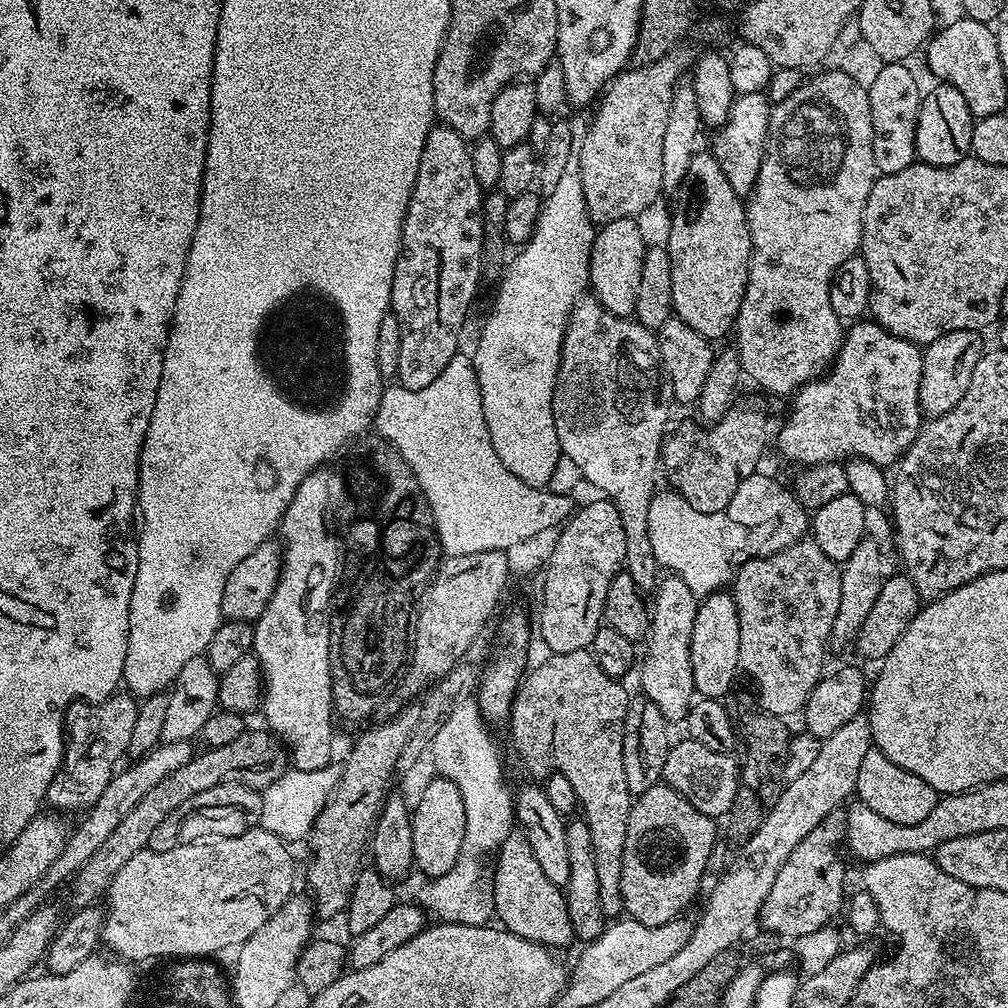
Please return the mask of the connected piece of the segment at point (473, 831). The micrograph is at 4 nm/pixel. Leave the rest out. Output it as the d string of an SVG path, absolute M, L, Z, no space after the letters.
M463 699L454 705L450 716L441 723L441 729L435 735L430 749L430 761L437 773L443 779L454 782L462 794L462 806L466 806L466 838L462 842L462 850L458 854L458 862L454 862L454 870L446 874L429 879L416 892L415 903L421 909L436 915L435 919L449 924L479 924L487 925L493 919L495 906L492 893L492 877L484 873L484 856L496 854L500 844L505 841L514 827L514 796L504 785L504 774L500 770L500 756L496 753L496 746L492 736L488 733L489 725L480 713L480 705L475 699Z

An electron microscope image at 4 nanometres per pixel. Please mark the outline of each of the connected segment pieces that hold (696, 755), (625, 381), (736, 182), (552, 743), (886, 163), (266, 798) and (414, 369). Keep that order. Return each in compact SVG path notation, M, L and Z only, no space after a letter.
M691 738L683 739L677 744L675 741L668 749L663 783L678 790L678 794L685 796L702 814L713 818L727 817L734 798L742 787L735 755L710 750L710 746L702 746L702 742Z
M585 298L577 299L576 303L572 305L572 313L568 316L568 325L564 331L564 341L562 342L562 354L560 355L560 365L558 366L558 374L556 375L556 385L554 386L554 394L552 395L552 413L554 414L554 430L556 431L556 437L560 443L560 450L563 456L570 458L571 461L578 466L585 481L593 484L597 488L597 493L603 494L607 499L611 500L612 504L616 509L620 511L620 517L622 518L622 530L626 530L626 554L624 555L626 561L626 570L630 574L630 578L634 578L636 585L642 590L652 590L655 589L658 583L658 565L654 557L652 557L652 542L648 535L648 515L650 514L650 506L652 505L652 497L656 495L658 491L658 485L656 485L656 472L658 476L658 469L662 464L662 445L666 439L666 431L664 432L664 427L668 424L668 404L673 403L672 393L668 387L668 378L664 375L664 365L660 363L660 351L658 350L658 342L656 341L656 332L653 329L642 326L634 318L629 318L626 316L615 316L610 314L605 308L600 305L600 301L595 298Z
M764 92L742 94L733 102L727 122L721 128L715 129L713 136L716 137L713 140L711 137L712 155L716 157L718 166L722 166L722 174L726 174L730 186L734 186L734 190L742 198L751 197L752 190L756 186L764 157L764 144L768 140L771 114L772 104Z
M591 651L552 654L532 673L521 679L512 704L512 744L528 764L545 764L548 770L560 772L574 786L579 811L584 811L583 823L590 830L594 850L594 866L598 869L598 895L602 898L605 917L616 918L624 912L622 898L622 850L626 844L626 822L630 818L633 795L626 786L626 770L622 770L624 719L628 713L630 693L615 676L606 674Z
M884 62L878 78L868 89L872 129L874 130L874 162L880 174L898 174L906 166L917 163L916 131L921 94L909 65L904 62Z
M336 762L322 770L298 770L289 767L287 772L282 773L277 780L270 782L270 786L266 786L260 792L262 814L259 827L285 842L300 840L304 835L307 837L316 827L318 814L336 795L336 787L340 781L340 769L341 765Z
M437 123L433 126L426 138L426 146L422 146L422 158L418 162L418 178L414 182L412 197L408 203L408 213L402 226L402 238L400 239L400 253L394 266L394 278L392 279L392 306L391 315L398 318L398 326L402 334L402 351L398 353L398 370L395 379L398 384L406 390L422 390L430 382L440 375L458 353L460 344L460 331L464 328L464 319L468 316L468 307L476 296L476 287L482 284L482 265L484 262L484 239L482 238L482 226L484 225L484 198L478 179L474 176L474 169L471 165L471 151L469 141L464 140L454 130Z

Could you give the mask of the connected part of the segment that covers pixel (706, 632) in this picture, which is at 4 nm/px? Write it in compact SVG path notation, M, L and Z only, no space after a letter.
M721 590L699 601L694 630L690 634L690 666L693 667L693 686L701 697L720 700L732 688L740 668L738 642L738 610L727 591Z

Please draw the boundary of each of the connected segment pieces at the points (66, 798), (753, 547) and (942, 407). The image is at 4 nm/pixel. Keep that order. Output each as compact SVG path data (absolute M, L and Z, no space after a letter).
M113 694L99 702L77 702L66 713L66 747L64 761L60 764L54 782L50 782L47 803L53 804L55 811L83 813L92 808L102 790L110 786L117 771L116 763L127 753L130 734L134 734L134 722L140 709L131 695Z
M755 472L741 480L724 512L723 544L736 566L788 549L803 539L810 528L809 513L795 493L762 473Z
M950 330L933 344L923 349L922 382L920 383L920 411L925 417L935 418L954 410L962 402L962 394L970 390L974 366L978 366L986 351L983 335L974 330Z

